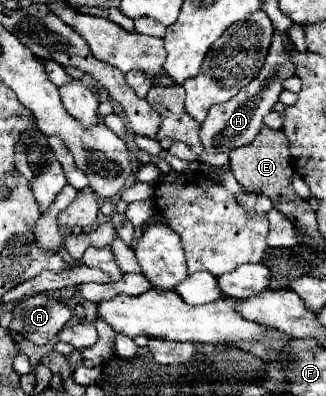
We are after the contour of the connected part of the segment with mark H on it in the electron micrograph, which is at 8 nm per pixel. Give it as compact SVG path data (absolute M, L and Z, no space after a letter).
M275 29L265 65L261 67L259 75L247 87L243 87L233 99L213 105L209 109L209 115L201 127L201 143L205 147L205 153L227 153L233 147L251 143L257 137L257 133L263 127L263 117L273 111L275 103L279 103L279 95L285 91L283 83L295 75L295 63L291 61L291 51L285 51L285 47L287 47L287 33Z

